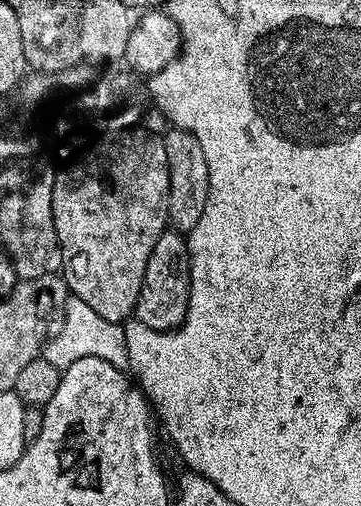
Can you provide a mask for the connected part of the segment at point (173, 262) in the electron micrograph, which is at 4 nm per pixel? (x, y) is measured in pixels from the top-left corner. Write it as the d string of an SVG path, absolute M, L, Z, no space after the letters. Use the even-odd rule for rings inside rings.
M168 230L157 238L153 254L149 254L149 266L145 266L145 278L141 282L141 294L137 294L134 319L142 327L158 332L167 332L170 328L179 328L189 306L189 288L191 287L191 255L182 232Z

